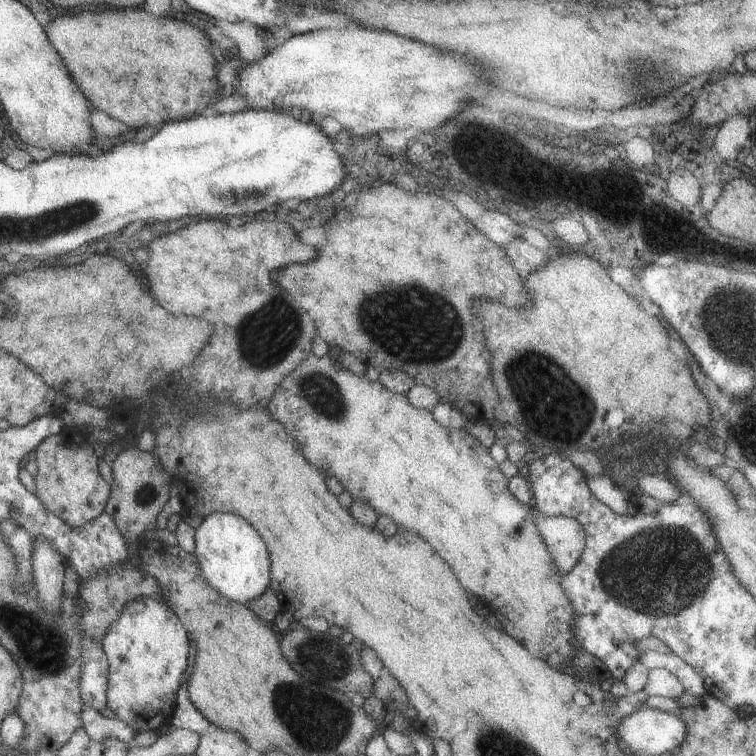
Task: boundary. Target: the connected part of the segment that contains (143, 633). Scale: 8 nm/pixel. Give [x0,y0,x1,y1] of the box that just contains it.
[100,598,192,733]

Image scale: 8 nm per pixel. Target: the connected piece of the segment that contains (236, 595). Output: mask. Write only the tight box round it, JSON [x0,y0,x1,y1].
[194,514,269,605]

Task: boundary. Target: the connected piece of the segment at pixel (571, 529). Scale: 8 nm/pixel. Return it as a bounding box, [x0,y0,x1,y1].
[534,512,585,574]

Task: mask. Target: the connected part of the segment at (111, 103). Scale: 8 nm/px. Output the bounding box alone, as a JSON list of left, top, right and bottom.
[45,10,217,128]

